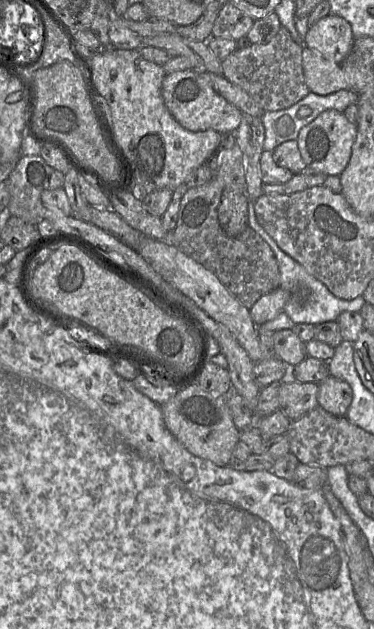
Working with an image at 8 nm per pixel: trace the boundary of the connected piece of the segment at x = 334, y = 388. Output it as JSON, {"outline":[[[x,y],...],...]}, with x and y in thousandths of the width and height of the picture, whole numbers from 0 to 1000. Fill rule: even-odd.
{"outline":[[[882,596],[850,612],[850,645],[893,661],[925,663],[941,639],[936,612],[920,604]]]}

